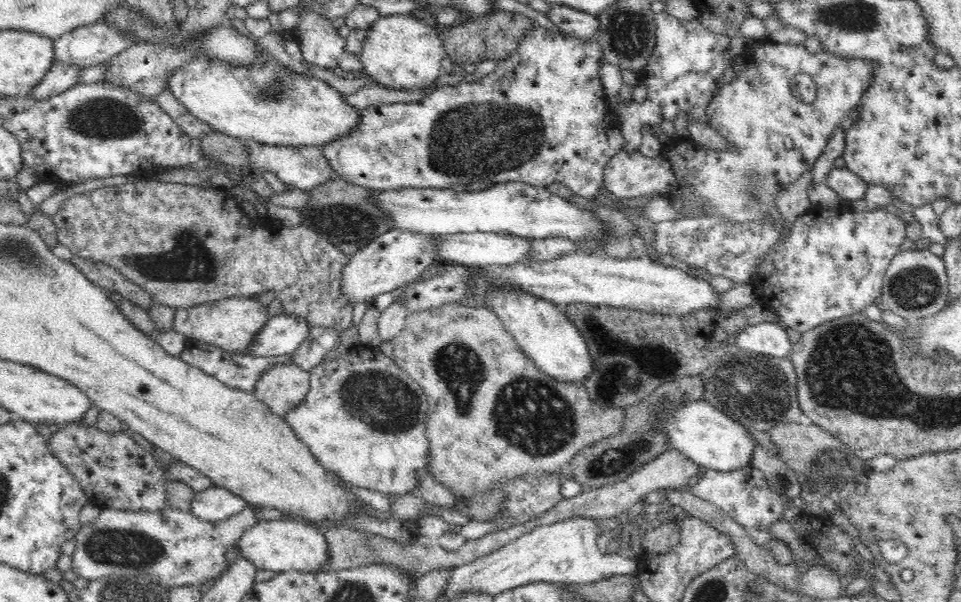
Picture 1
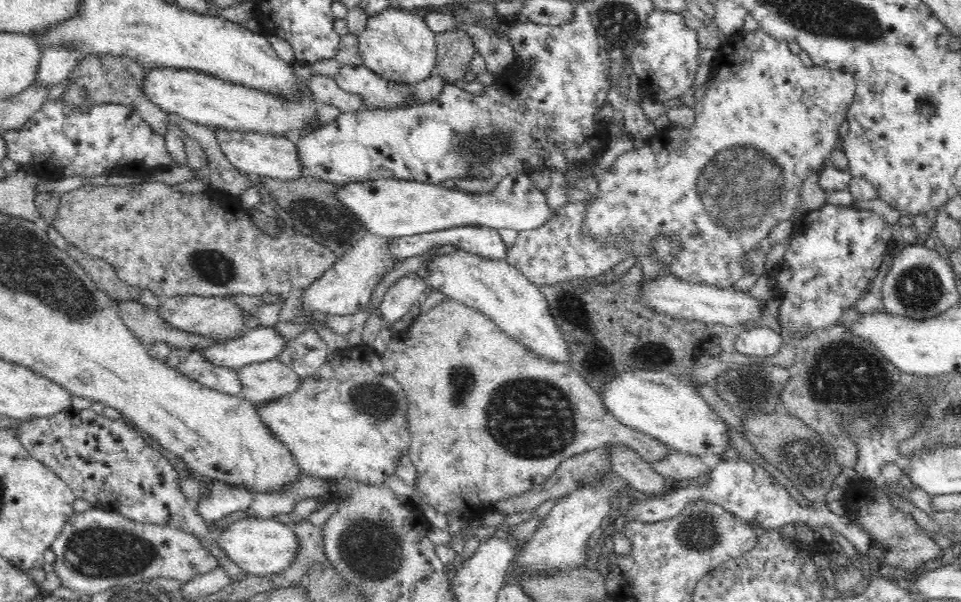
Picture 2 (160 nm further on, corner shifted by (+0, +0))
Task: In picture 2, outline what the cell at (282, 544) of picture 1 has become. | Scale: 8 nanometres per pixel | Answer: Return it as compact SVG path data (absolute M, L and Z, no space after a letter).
M244 518L218 533L218 546L249 575L274 575L287 569L297 557L299 540L290 523L273 519Z

